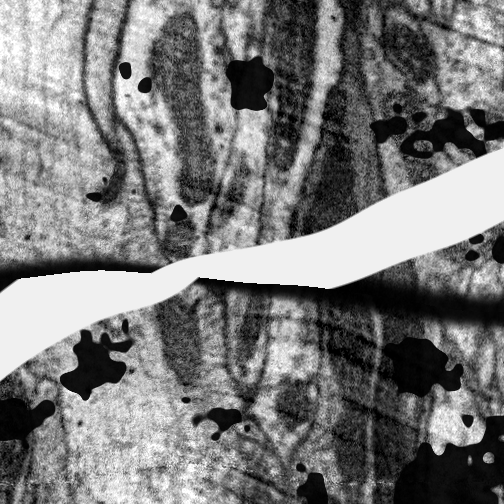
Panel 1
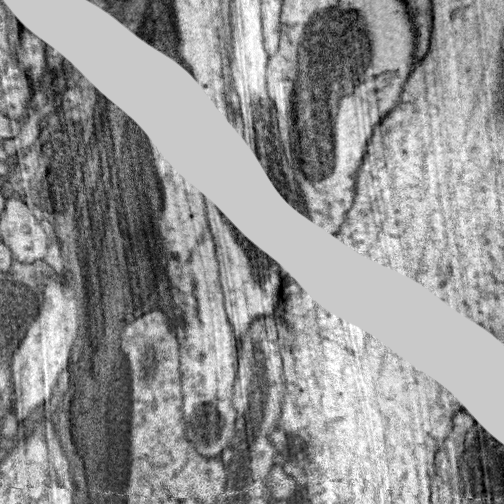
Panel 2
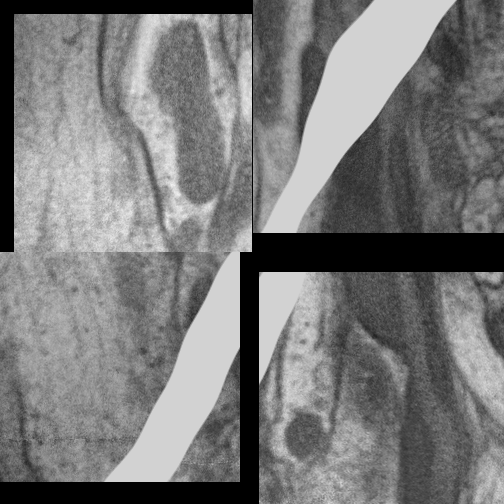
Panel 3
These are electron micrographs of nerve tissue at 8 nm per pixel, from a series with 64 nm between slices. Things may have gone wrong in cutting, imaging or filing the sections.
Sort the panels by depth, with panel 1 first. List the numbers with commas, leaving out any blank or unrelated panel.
1, 3, 2

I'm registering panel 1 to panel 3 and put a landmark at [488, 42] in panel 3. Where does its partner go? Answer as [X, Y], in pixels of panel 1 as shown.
[460, 45]

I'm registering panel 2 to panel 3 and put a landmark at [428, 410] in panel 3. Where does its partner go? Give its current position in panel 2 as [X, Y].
[106, 381]

